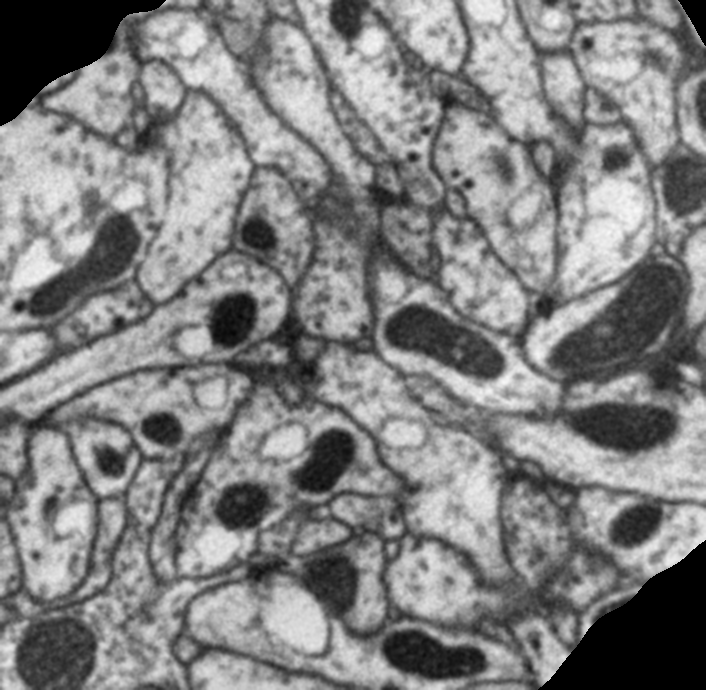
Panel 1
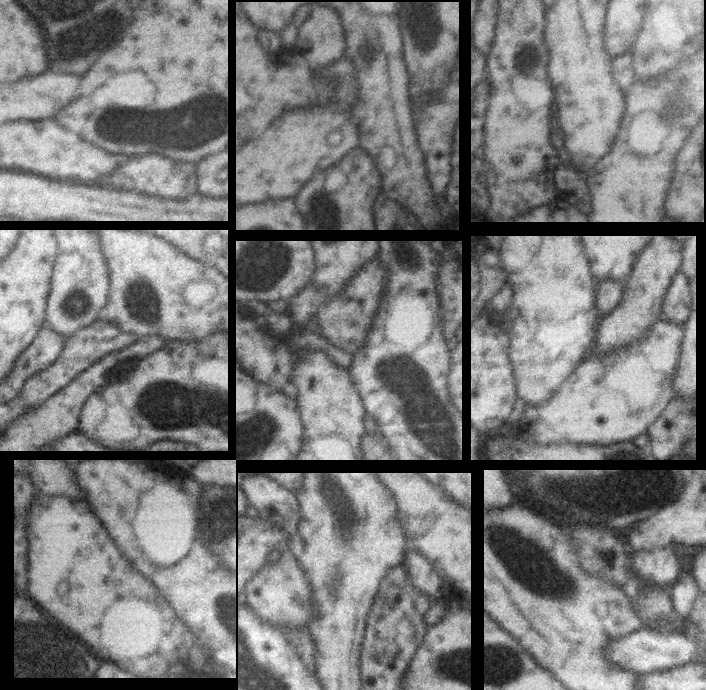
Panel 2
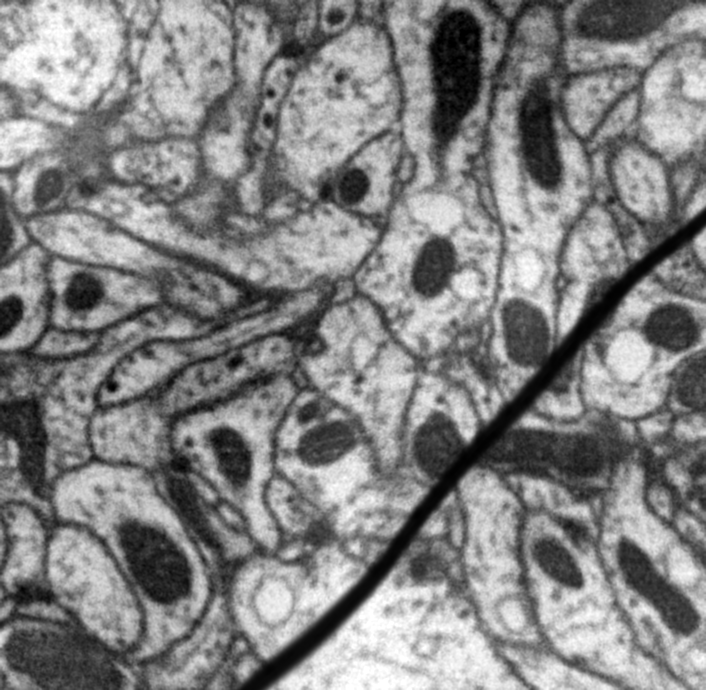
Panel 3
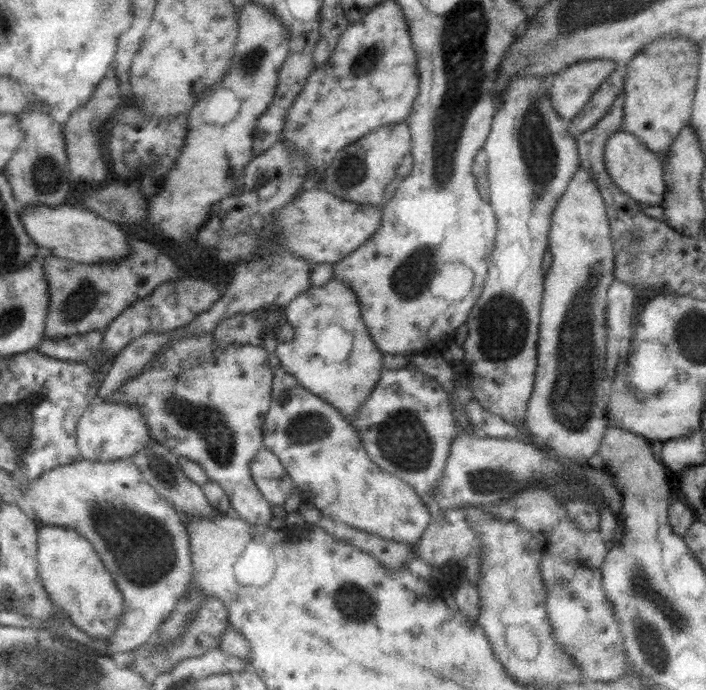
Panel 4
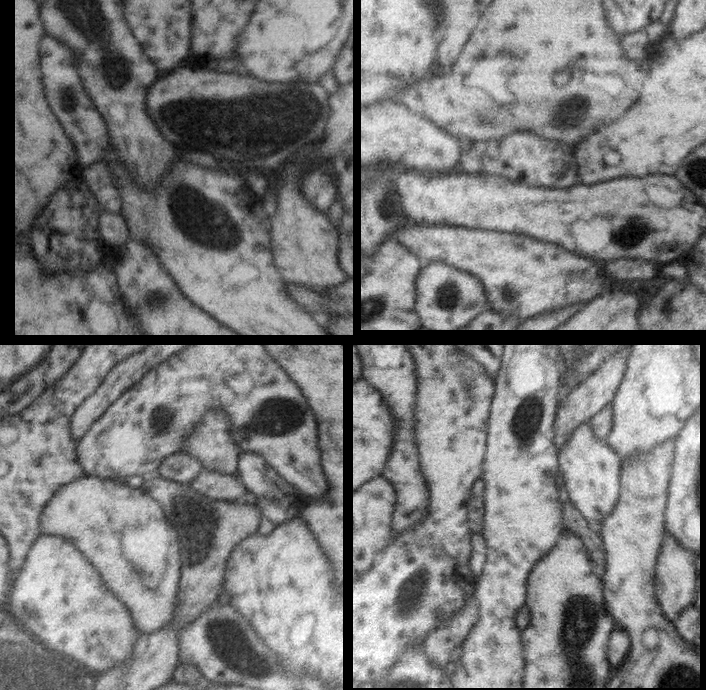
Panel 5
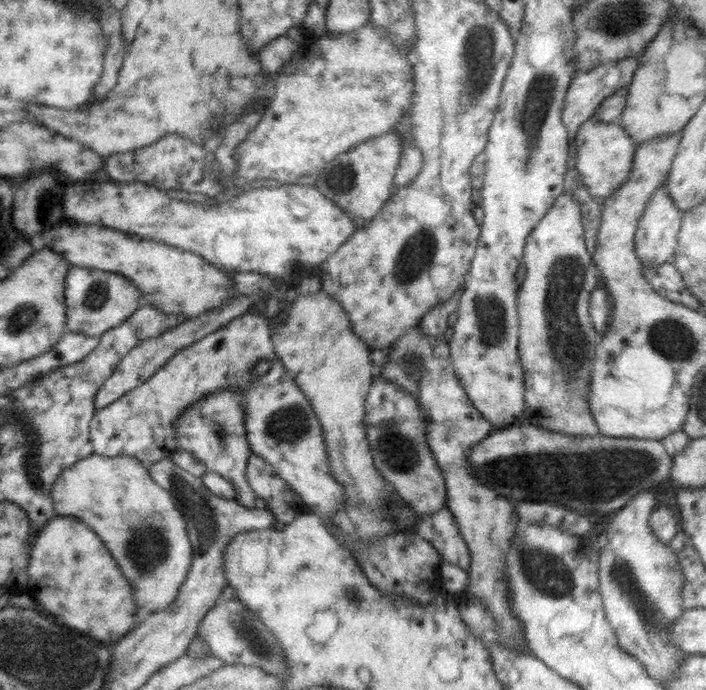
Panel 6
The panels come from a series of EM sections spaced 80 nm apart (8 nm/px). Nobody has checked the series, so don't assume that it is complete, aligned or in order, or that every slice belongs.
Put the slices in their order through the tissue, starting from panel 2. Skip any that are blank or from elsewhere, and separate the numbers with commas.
2, 1, 5, 6, 3, 4

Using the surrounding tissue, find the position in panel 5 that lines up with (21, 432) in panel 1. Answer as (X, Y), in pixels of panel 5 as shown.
(385, 230)

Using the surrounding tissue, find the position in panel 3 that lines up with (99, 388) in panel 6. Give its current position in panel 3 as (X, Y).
(95, 389)

